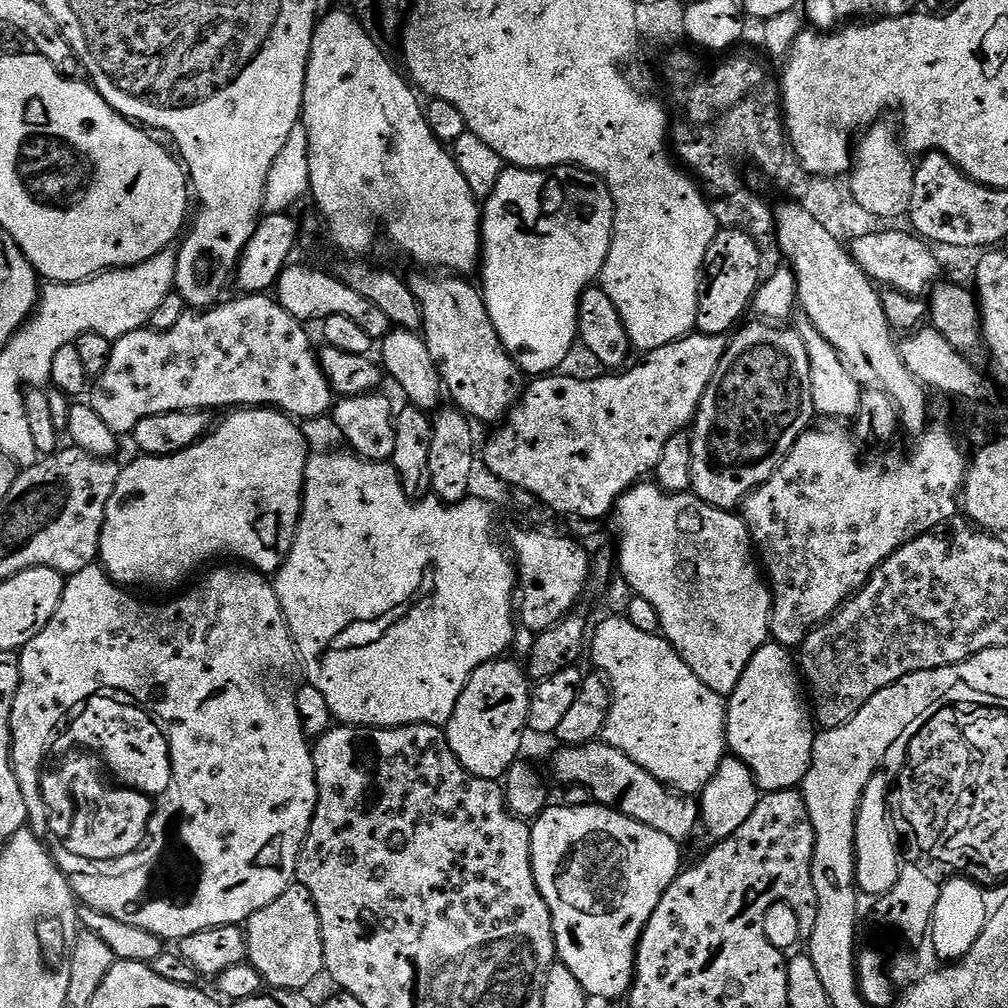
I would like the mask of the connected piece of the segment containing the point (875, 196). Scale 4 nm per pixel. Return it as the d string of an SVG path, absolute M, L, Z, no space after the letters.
M884 123L873 124L859 137L854 148L854 163L850 169L854 201L880 222L896 220L899 216L907 217L910 194L914 194L916 173L913 157L906 151L897 129Z

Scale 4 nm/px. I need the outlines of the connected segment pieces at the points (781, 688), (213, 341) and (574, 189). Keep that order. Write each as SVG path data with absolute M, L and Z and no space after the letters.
M775 642L759 648L726 703L727 747L735 759L742 760L750 769L761 793L799 789L810 770L818 732L802 691L793 653Z
M240 294L237 295L237 300L228 300L225 299L223 302L203 310L186 310L182 314L182 318L178 318L178 322L174 322L174 326L170 326L170 330L162 330L161 332L158 329L153 328L151 326L145 326L139 328L138 330L134 330L130 334L126 334L122 338L118 338L117 340L112 341L112 349L110 350L110 362L106 365L106 370L102 370L102 374L100 376L95 377L94 383L90 388L90 403L92 405L92 409L94 410L94 414L98 414L98 418L102 418L102 422L106 422L106 426L110 426L110 430L114 430L116 432L117 437L124 438L134 431L134 429L138 426L138 422L142 422L142 418L146 418L147 416L153 416L154 414L170 414L171 412L199 412L201 410L213 410L212 408L224 408L223 410L235 410L238 408L246 407L246 408L258 408L258 407L266 407L266 408L275 408L282 412L287 412L289 416L293 418L299 418L301 421L305 420L314 420L317 416L328 416L329 413L333 411L334 408L334 393L332 391L331 386L326 382L326 378L324 377L324 371L320 369L320 357L318 355L317 349L312 349L312 340L308 337L308 332L305 325L298 318L294 318L294 314L290 314L287 310L285 310L279 302L277 302L271 295L268 294Z
M569 166L567 168L554 168L551 170L541 170L539 168L513 168L505 167L497 178L497 185L482 204L482 268L484 264L484 284L482 291L486 310L490 314L490 322L494 322L494 330L498 330L498 338L502 346L510 354L510 358L521 373L529 377L539 378L552 373L560 368L568 360L568 355L572 352L572 343L577 343L576 327L578 326L578 302L580 296L599 277L602 266L610 254L610 242L612 241L612 231L614 230L614 202L612 195L604 181L596 177L593 172L587 172L584 168Z

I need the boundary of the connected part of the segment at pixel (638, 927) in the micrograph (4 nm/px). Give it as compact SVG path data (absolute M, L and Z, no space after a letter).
M591 802L584 806L574 806L573 808L565 806L548 806L543 812L536 816L534 823L531 825L532 830L532 869L538 890L550 910L552 919L552 929L556 939L556 954L559 963L564 964L574 973L574 978L582 982L582 990L588 992L589 997L600 1000L616 1000L627 997L631 986L632 978L636 975L636 947L642 938L642 930L646 922L650 922L650 914L662 902L662 894L674 882L674 878L680 875L682 863L680 864L681 845L674 842L674 838L666 838L666 834L661 834L658 830L650 830L650 826L642 826L642 822L634 822L634 818L626 818L618 814L612 808L605 808L602 804Z

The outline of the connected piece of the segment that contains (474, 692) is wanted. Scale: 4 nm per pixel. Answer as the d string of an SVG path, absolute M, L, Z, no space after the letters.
M509 658L480 664L466 682L446 725L450 750L470 774L499 781L521 759L520 743L526 737L532 688L527 671Z

